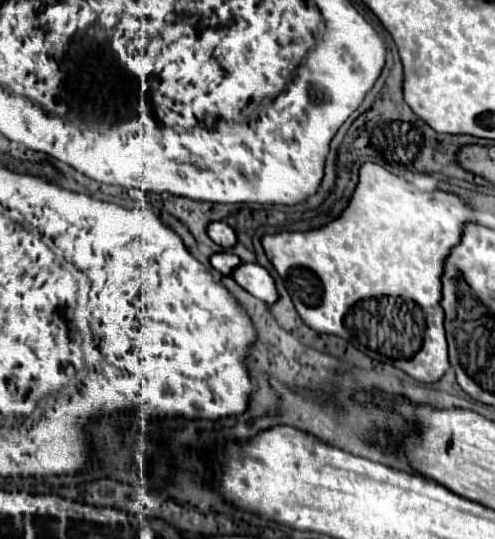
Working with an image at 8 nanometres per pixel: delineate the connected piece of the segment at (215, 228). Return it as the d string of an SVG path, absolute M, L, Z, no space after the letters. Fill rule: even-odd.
M211 222L209 228L207 228L207 234L209 234L209 238L211 238L215 244L223 246L225 250L229 250L229 248L233 248L233 246L237 244L235 230L233 230L227 222Z

